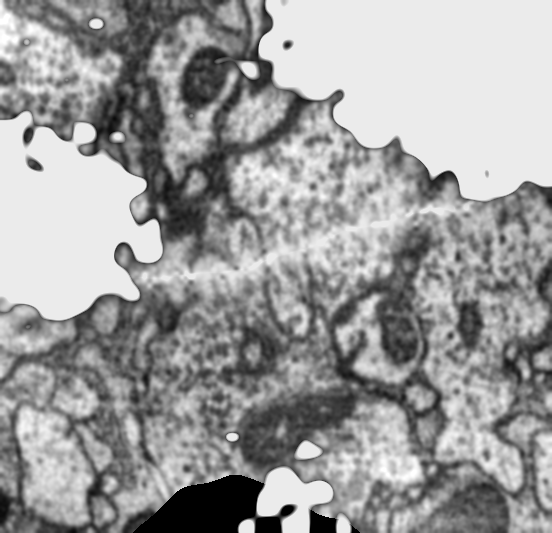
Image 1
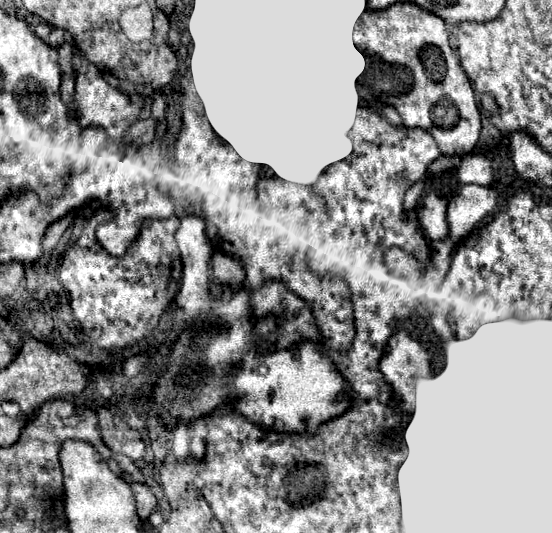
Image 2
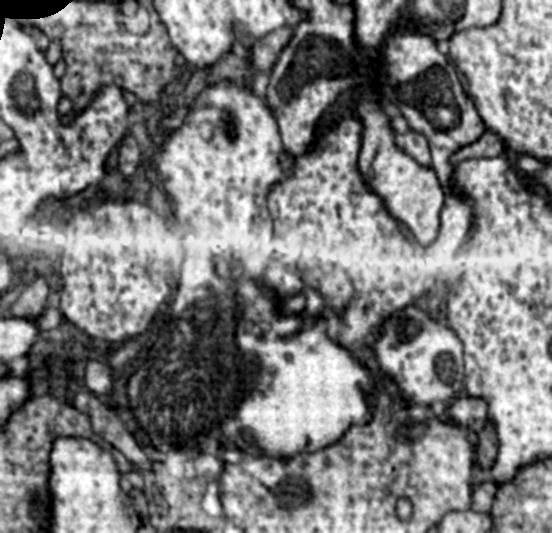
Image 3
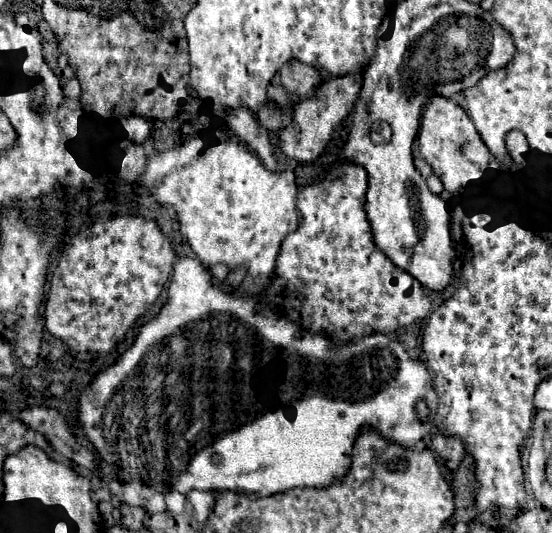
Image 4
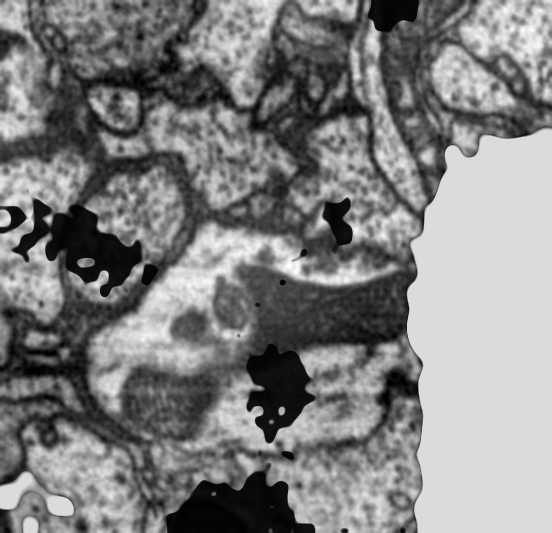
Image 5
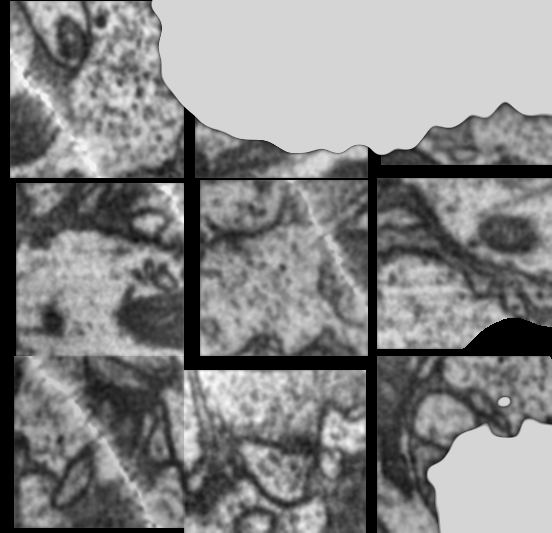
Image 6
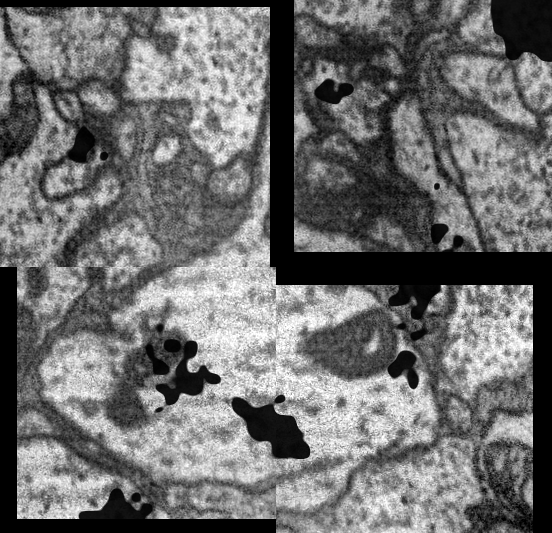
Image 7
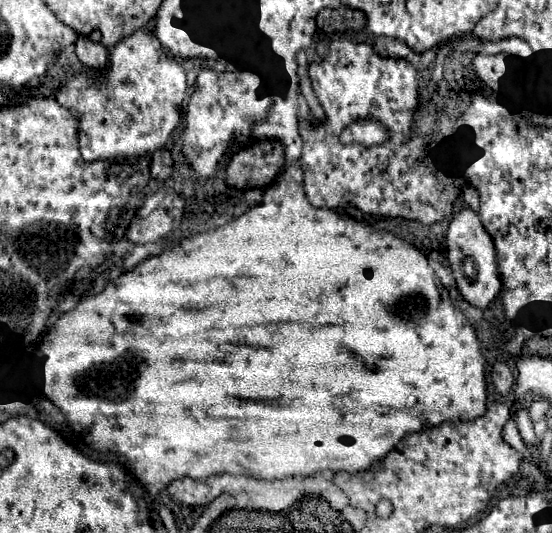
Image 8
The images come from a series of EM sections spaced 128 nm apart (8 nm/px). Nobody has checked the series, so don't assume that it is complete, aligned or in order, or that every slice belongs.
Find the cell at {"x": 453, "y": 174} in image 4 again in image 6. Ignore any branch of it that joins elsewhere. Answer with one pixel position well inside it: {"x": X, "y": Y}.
{"x": 450, "y": 422}

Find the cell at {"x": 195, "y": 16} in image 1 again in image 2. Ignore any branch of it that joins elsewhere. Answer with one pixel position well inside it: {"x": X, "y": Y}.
{"x": 220, "y": 153}

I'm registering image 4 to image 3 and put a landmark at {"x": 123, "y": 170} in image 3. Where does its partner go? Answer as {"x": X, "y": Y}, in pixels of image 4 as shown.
{"x": 135, "y": 187}

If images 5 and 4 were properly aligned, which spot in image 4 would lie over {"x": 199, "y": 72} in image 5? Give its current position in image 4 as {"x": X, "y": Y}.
{"x": 199, "y": 120}

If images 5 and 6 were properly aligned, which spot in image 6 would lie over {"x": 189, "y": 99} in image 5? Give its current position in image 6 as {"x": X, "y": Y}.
{"x": 357, "y": 477}

